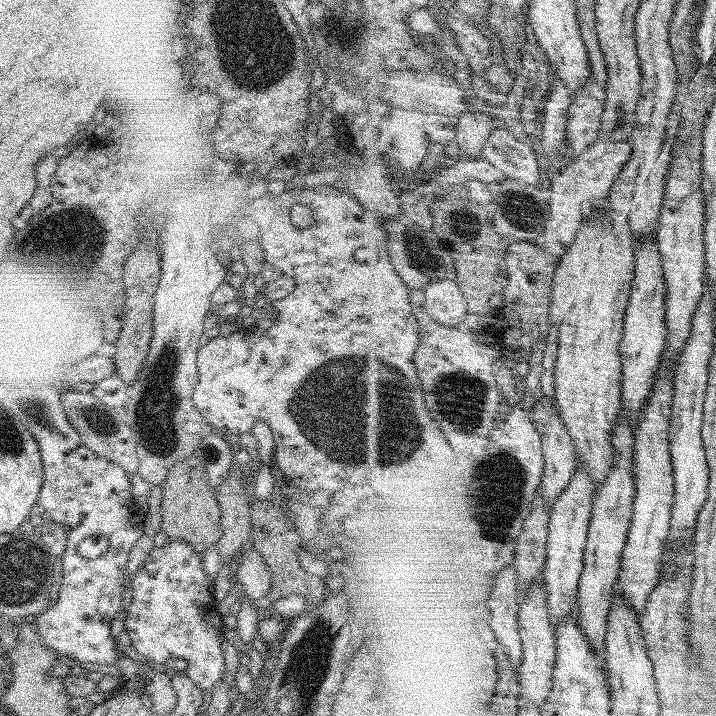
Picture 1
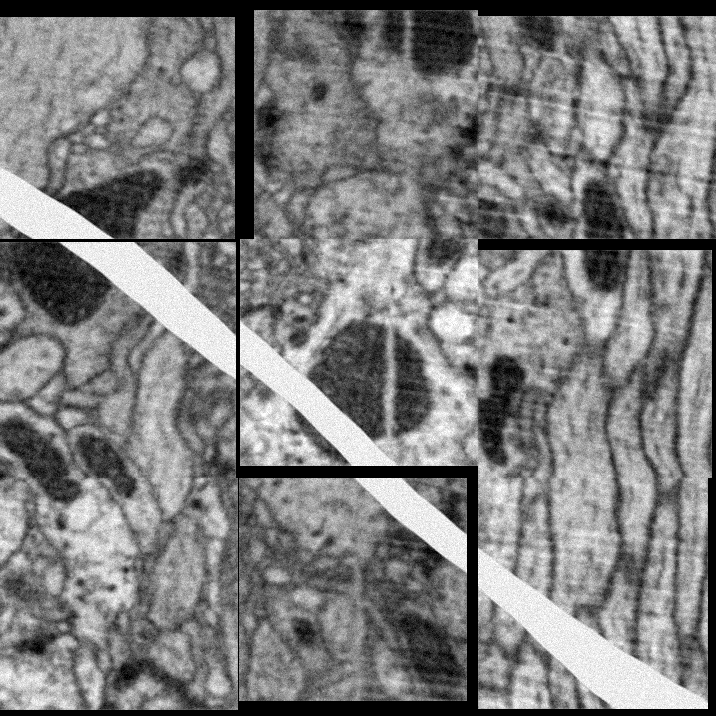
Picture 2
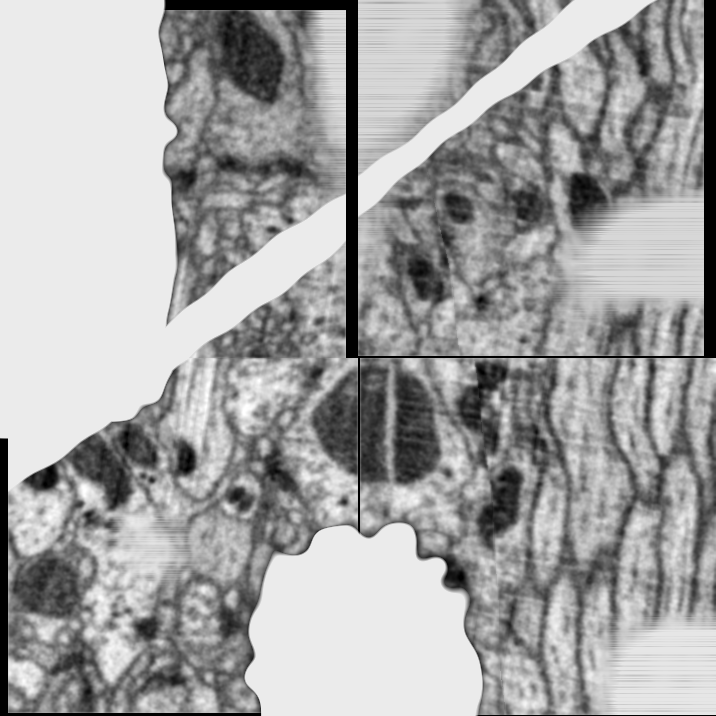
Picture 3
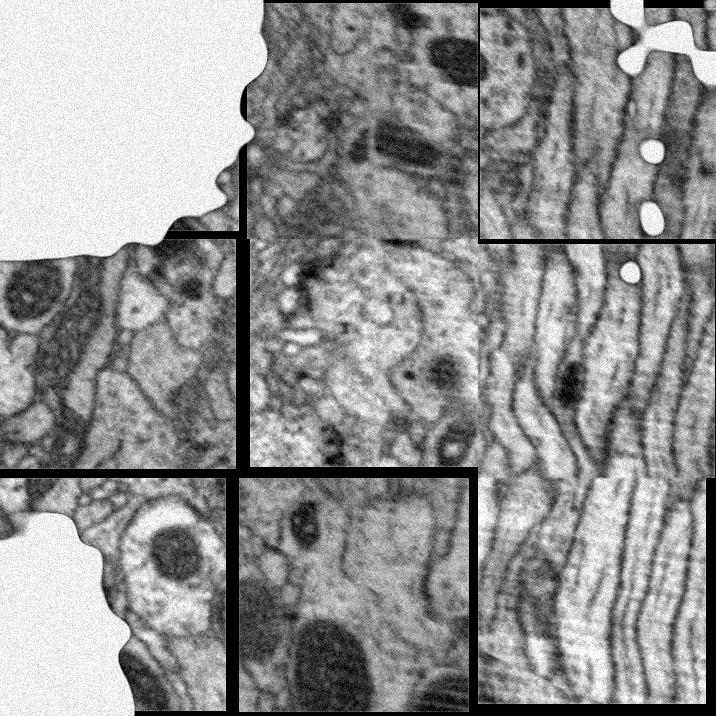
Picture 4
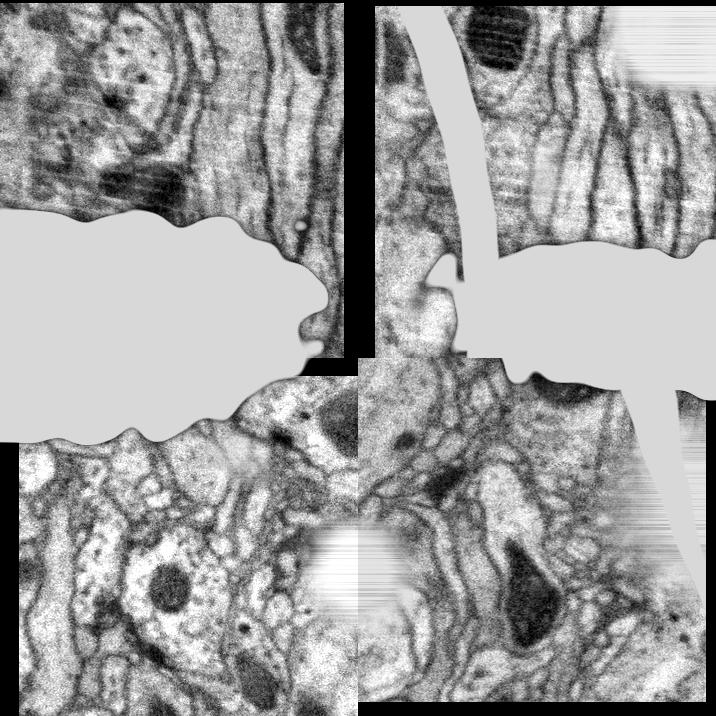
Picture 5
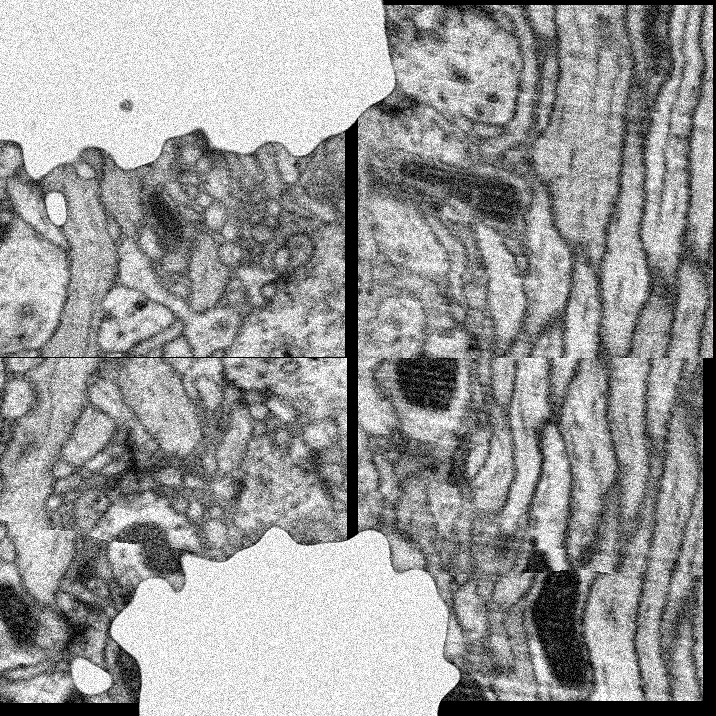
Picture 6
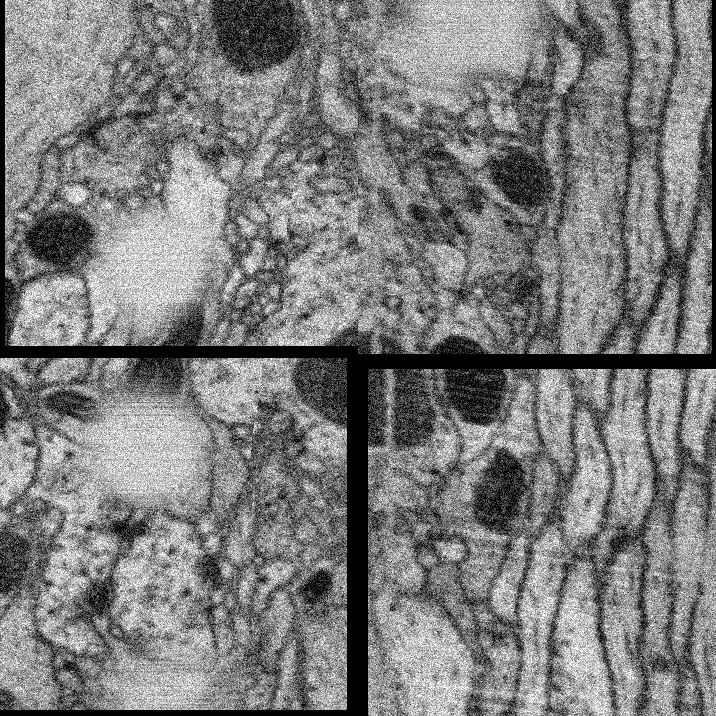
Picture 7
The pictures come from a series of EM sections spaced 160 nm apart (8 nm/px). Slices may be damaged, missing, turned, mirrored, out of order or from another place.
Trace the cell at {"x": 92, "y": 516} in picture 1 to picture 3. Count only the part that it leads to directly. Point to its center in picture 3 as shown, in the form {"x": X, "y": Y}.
{"x": 118, "y": 526}

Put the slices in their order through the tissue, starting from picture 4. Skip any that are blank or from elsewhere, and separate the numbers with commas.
4, 6, 5, 7, 1, 3, 2

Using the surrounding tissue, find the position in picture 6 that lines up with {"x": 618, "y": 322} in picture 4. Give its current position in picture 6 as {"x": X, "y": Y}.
{"x": 618, "y": 331}

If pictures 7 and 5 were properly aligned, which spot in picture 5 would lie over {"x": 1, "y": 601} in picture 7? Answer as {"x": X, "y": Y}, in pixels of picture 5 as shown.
{"x": 28, "y": 614}

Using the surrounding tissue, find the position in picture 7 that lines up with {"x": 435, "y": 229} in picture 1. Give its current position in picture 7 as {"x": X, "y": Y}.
{"x": 439, "y": 202}

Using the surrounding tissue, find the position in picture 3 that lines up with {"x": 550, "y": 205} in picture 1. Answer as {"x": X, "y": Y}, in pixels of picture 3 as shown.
{"x": 552, "y": 194}

